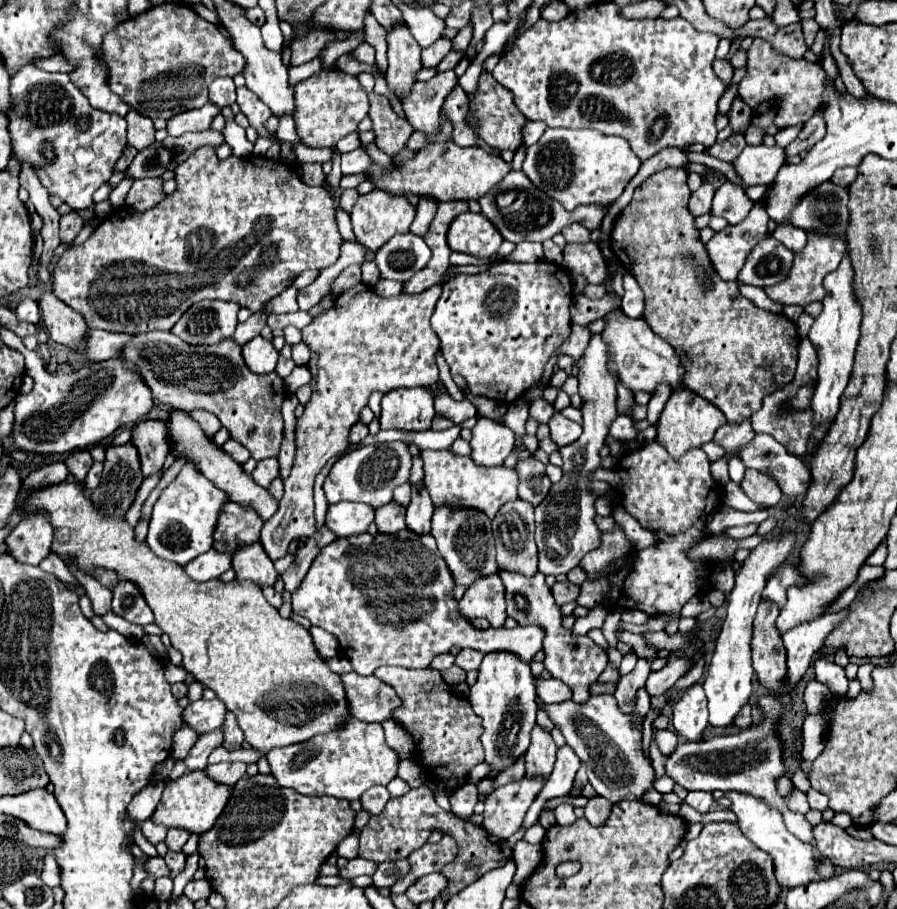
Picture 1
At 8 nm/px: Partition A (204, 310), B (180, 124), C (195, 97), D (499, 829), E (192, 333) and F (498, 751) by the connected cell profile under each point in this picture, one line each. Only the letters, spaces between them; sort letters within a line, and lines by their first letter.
A E
B
C
D
F

